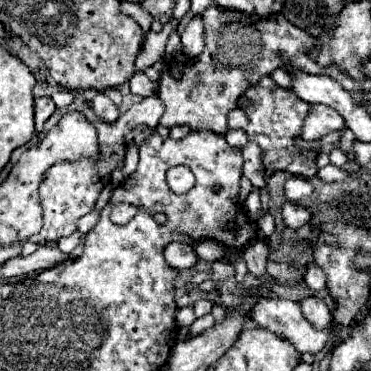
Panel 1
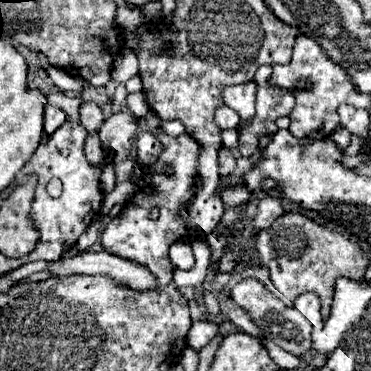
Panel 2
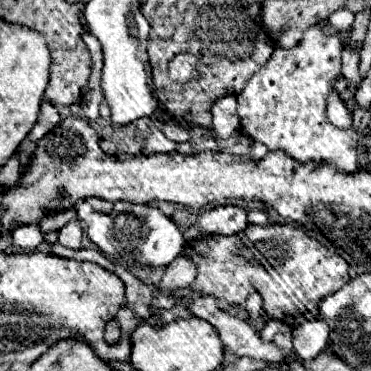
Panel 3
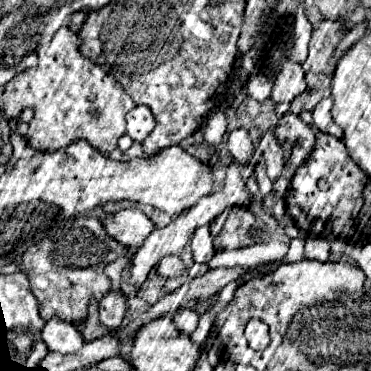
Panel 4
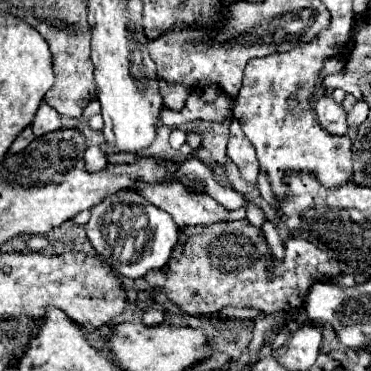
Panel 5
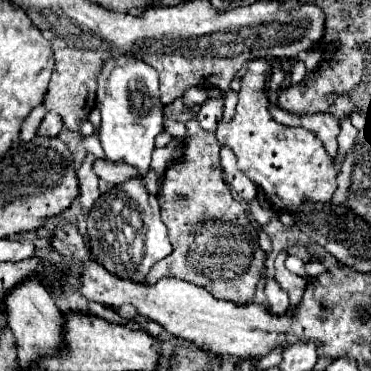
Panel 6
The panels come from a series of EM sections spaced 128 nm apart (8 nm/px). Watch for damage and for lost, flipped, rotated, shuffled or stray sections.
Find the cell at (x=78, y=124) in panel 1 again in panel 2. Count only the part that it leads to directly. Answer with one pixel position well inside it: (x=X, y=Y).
(x=16, y=236)

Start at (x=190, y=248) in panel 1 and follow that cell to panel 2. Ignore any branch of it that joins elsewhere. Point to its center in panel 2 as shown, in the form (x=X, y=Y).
(x=182, y=258)

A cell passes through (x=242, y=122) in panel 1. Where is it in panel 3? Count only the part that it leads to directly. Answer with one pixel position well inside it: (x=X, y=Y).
(x=225, y=121)

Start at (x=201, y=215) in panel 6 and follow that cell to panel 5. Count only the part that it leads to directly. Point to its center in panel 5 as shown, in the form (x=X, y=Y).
(x=223, y=265)

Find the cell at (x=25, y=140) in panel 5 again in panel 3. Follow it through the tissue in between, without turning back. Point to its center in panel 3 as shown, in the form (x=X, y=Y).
(x=9, y=176)

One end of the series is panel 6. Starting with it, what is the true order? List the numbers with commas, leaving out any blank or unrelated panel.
6, 5, 3, 4, 2, 1

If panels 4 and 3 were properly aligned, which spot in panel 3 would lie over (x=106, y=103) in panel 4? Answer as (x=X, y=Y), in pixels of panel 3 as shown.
(x=264, y=103)

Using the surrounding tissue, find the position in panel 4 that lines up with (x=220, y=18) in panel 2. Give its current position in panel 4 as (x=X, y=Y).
(x=141, y=25)

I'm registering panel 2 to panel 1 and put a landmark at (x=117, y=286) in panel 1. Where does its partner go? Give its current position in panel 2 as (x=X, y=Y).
(x=126, y=293)

